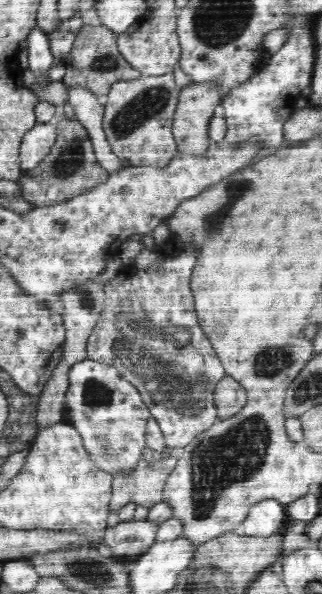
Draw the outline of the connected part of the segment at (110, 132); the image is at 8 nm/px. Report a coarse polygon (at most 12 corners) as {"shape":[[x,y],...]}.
{"shape":[[172,71],[112,84],[104,136],[128,165],[164,167],[180,89]]}

